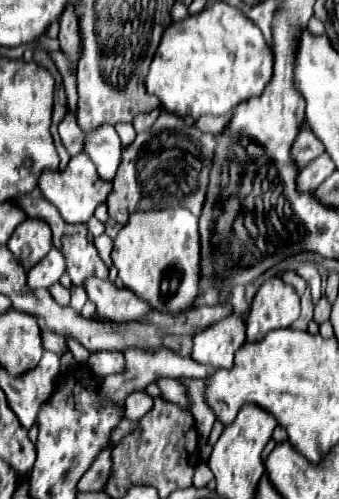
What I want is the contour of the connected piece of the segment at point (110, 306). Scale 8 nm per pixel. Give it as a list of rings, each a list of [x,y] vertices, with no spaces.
[[[88,277],[82,283],[88,299],[96,305],[96,313],[114,319],[114,321],[132,321],[136,317],[142,317],[150,313],[148,305],[140,301],[134,293],[128,293],[128,289],[118,289],[110,281],[102,281],[96,277]]]

